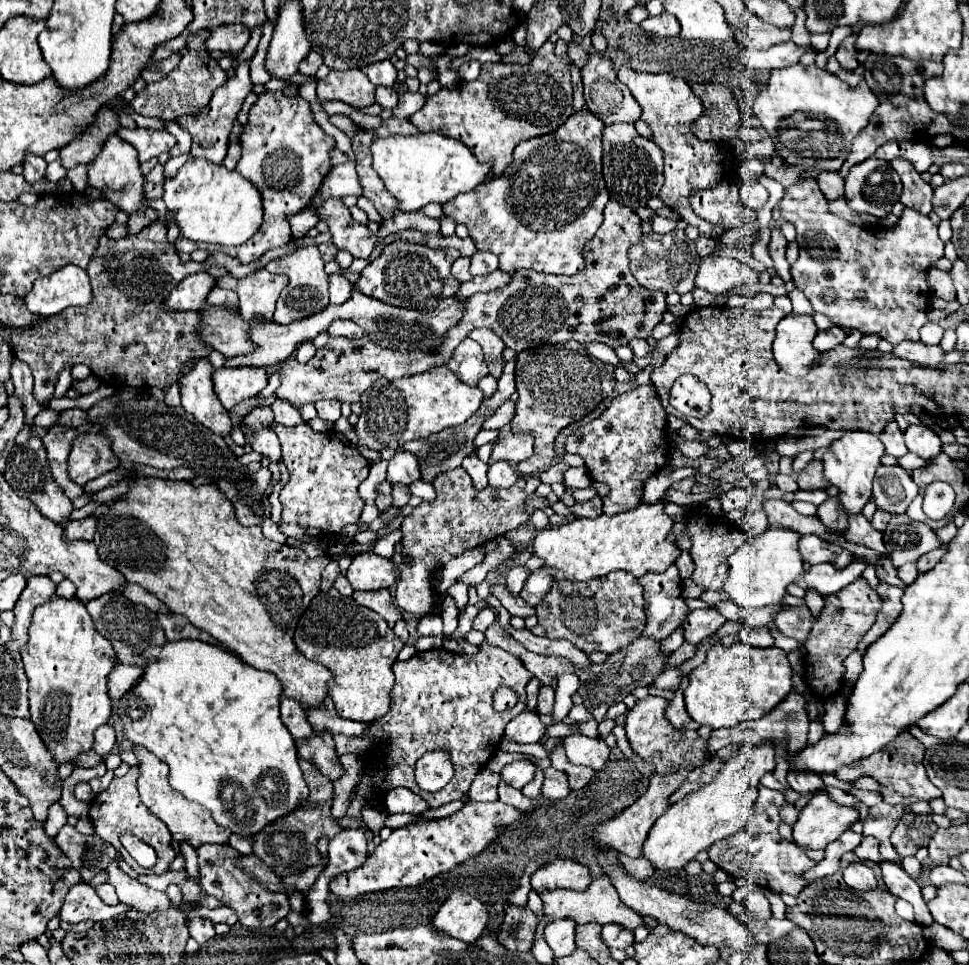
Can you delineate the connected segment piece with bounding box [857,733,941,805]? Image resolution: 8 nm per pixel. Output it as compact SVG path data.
M901 733L901 737L897 737L897 745L893 745L893 749L883 749L881 753L875 753L873 757L867 757L865 761L861 761L861 767L869 777L877 779L881 783L881 795L887 803L901 803L901 805L909 805L915 801L929 801L935 797L941 797L941 791L927 779L925 767L923 767L923 753L925 747L919 739L915 739L909 733Z

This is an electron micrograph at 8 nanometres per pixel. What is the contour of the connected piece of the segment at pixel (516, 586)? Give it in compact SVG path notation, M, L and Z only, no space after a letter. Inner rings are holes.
M511 567L509 575L505 579L505 585L507 585L507 589L509 589L509 593L513 597L519 597L519 593L521 593L527 577L529 577L529 571L525 567Z

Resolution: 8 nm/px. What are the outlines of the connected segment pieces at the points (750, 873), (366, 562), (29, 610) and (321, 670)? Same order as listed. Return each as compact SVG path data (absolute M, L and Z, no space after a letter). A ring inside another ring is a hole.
M759 787L759 797L757 797L757 805L755 805L755 815L761 817L753 817L759 819L757 823L749 823L745 829L741 829L741 833L735 833L729 839L717 841L717 845L709 847L709 859L721 867L723 871L727 871L729 875L737 877L745 877L747 881L761 885L765 889L771 889L775 893L789 893L789 895L799 895L799 891L803 889L803 881L801 881L801 873L805 869L811 869L815 863L807 859L807 855L793 843L793 841L785 841L781 839L777 827L781 823L779 817L779 809L785 805L785 797L779 791L767 789L767 787ZM765 813L773 813L773 817L767 817ZM771 825L773 827L767 827Z
M367 551L353 557L345 577L349 579L351 587L357 591L383 589L395 583L395 565L391 563L391 559Z
M35 575L27 579L27 587L23 589L13 613L15 613L15 625L11 629L9 649L21 649L27 643L27 631L31 627L31 617L35 607L43 605L51 599L55 593L55 583L47 575Z
M137 477L137 483L121 499L113 501L107 513L97 513L99 527L93 541L101 561L113 565L127 581L157 595L173 613L185 615L195 627L207 631L245 663L275 673L283 683L283 695L301 703L305 711L319 709L329 695L333 673L325 665L305 659L293 643L293 633L299 613L319 593L321 571L329 563L329 557L317 555L311 559L303 549L265 539L261 527L239 525L231 501L213 485L193 487L187 481Z

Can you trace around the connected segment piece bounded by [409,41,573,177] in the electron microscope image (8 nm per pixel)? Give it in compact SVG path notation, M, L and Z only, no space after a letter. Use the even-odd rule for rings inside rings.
M545 43L527 65L485 63L481 77L455 89L429 95L425 105L409 117L421 131L435 131L459 139L481 163L491 163L491 177L499 177L513 161L517 143L553 133L573 113L569 63L555 57L553 43Z

